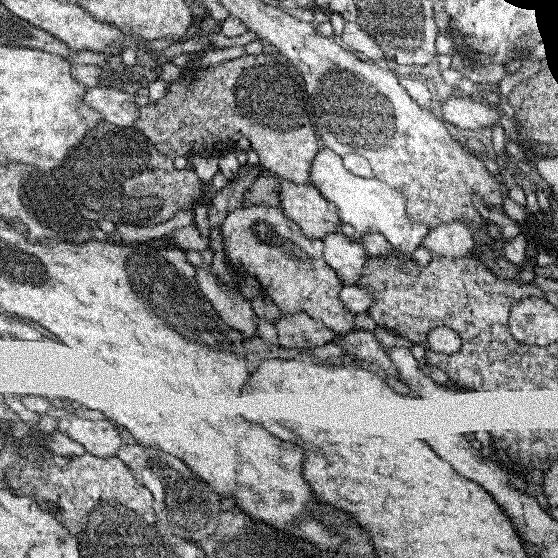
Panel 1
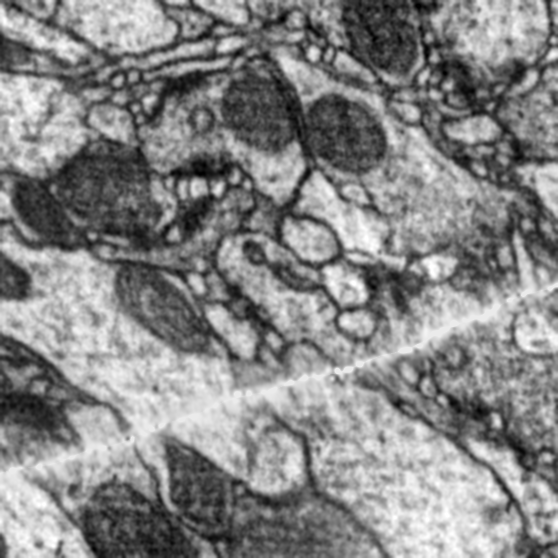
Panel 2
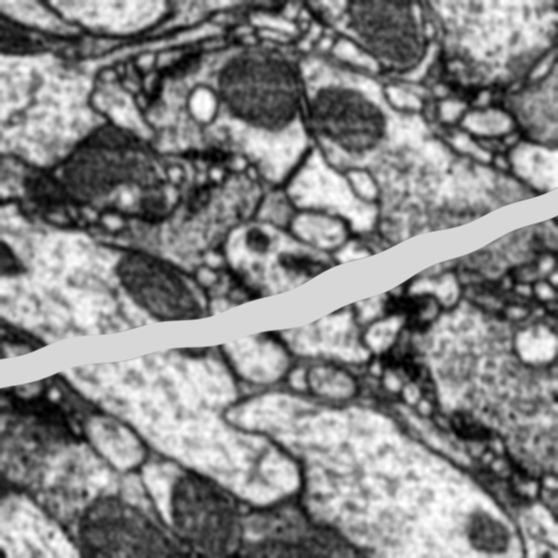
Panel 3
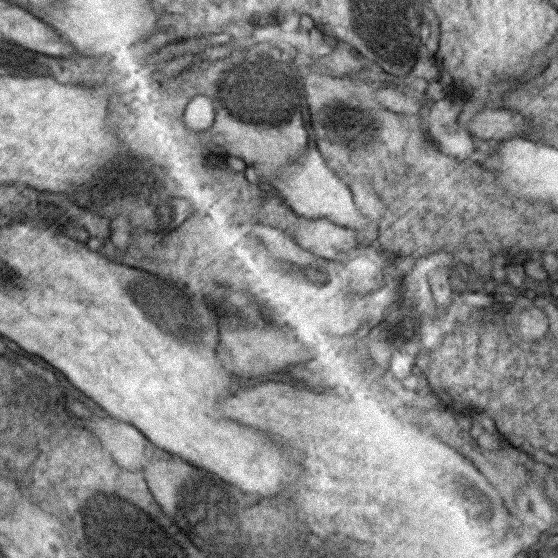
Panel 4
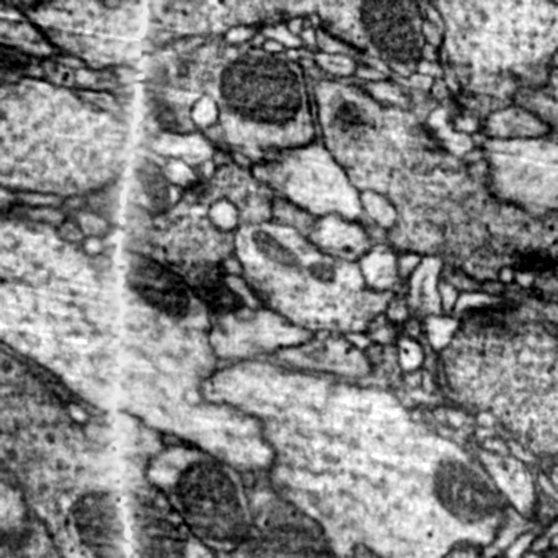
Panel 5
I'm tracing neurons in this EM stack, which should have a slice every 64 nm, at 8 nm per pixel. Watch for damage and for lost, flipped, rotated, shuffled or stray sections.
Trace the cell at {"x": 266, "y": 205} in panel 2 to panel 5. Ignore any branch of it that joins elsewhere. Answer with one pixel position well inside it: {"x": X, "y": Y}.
{"x": 283, "y": 213}

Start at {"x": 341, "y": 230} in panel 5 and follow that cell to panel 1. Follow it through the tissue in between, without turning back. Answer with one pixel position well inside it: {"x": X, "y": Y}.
{"x": 317, "y": 218}

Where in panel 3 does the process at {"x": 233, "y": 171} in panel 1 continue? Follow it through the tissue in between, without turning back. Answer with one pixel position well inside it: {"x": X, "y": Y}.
{"x": 218, "y": 173}

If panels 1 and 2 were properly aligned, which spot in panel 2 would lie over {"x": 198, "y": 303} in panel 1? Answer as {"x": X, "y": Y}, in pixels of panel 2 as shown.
{"x": 190, "y": 314}

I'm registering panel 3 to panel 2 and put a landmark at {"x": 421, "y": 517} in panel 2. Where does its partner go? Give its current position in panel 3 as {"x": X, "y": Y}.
{"x": 420, "y": 536}

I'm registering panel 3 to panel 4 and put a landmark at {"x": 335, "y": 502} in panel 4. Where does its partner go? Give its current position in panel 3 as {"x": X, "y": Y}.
{"x": 334, "y": 508}

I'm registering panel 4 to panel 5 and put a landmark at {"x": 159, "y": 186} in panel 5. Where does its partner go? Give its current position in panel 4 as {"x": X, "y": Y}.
{"x": 167, "y": 203}

